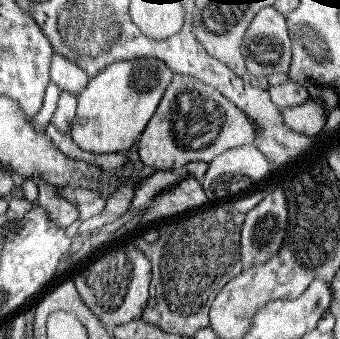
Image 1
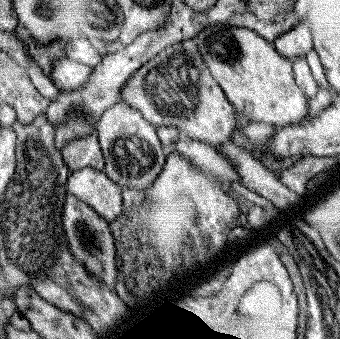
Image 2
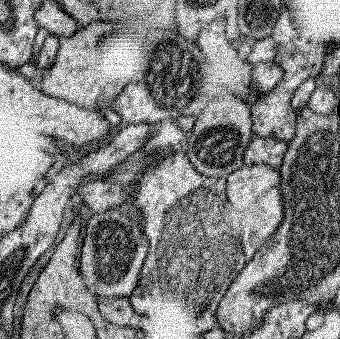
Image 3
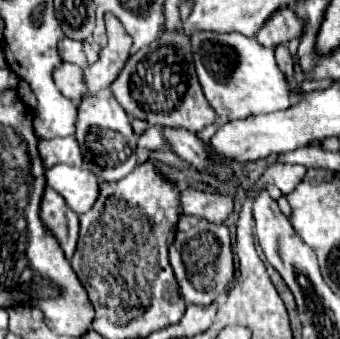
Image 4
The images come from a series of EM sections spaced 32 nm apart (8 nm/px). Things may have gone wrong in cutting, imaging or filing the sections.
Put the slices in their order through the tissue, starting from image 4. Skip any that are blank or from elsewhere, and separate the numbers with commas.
4, 3, 2, 1

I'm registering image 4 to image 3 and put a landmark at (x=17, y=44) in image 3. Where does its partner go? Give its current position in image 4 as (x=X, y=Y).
(x=314, y=62)

